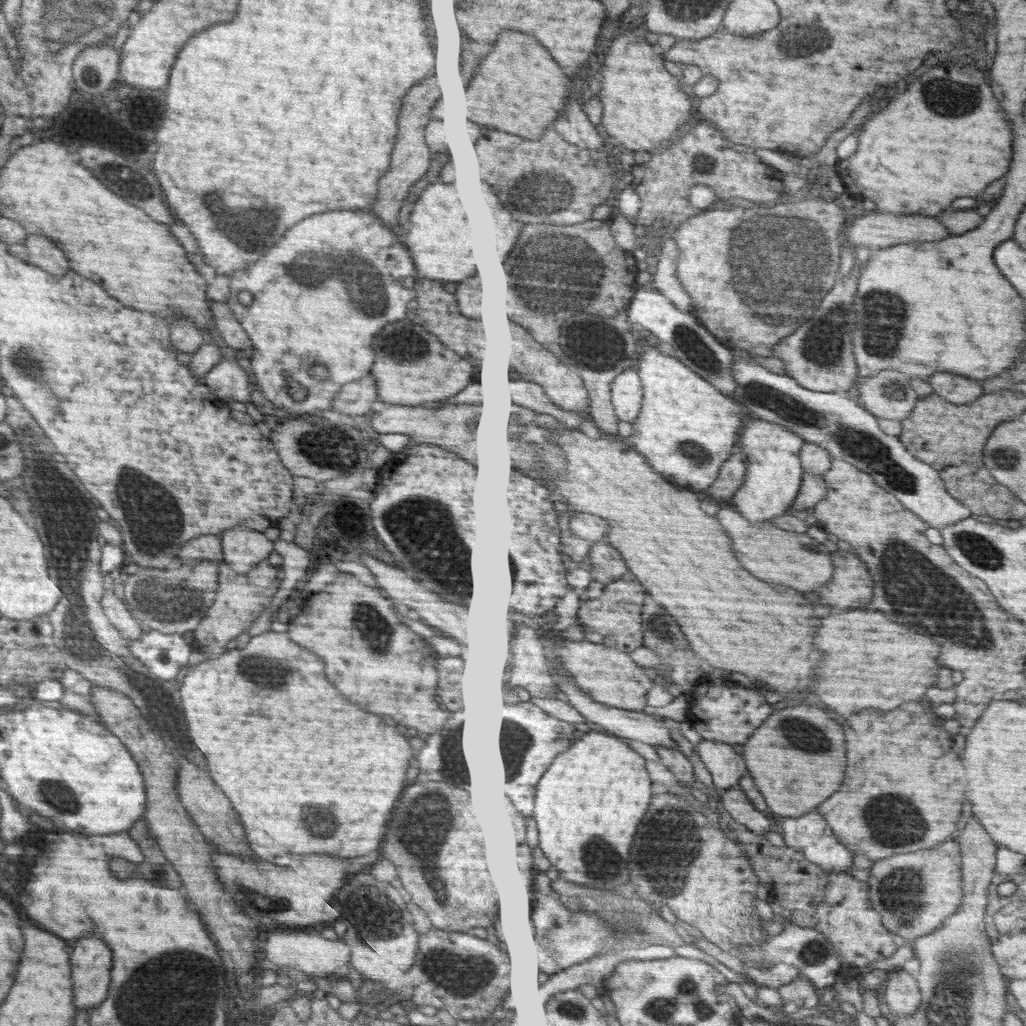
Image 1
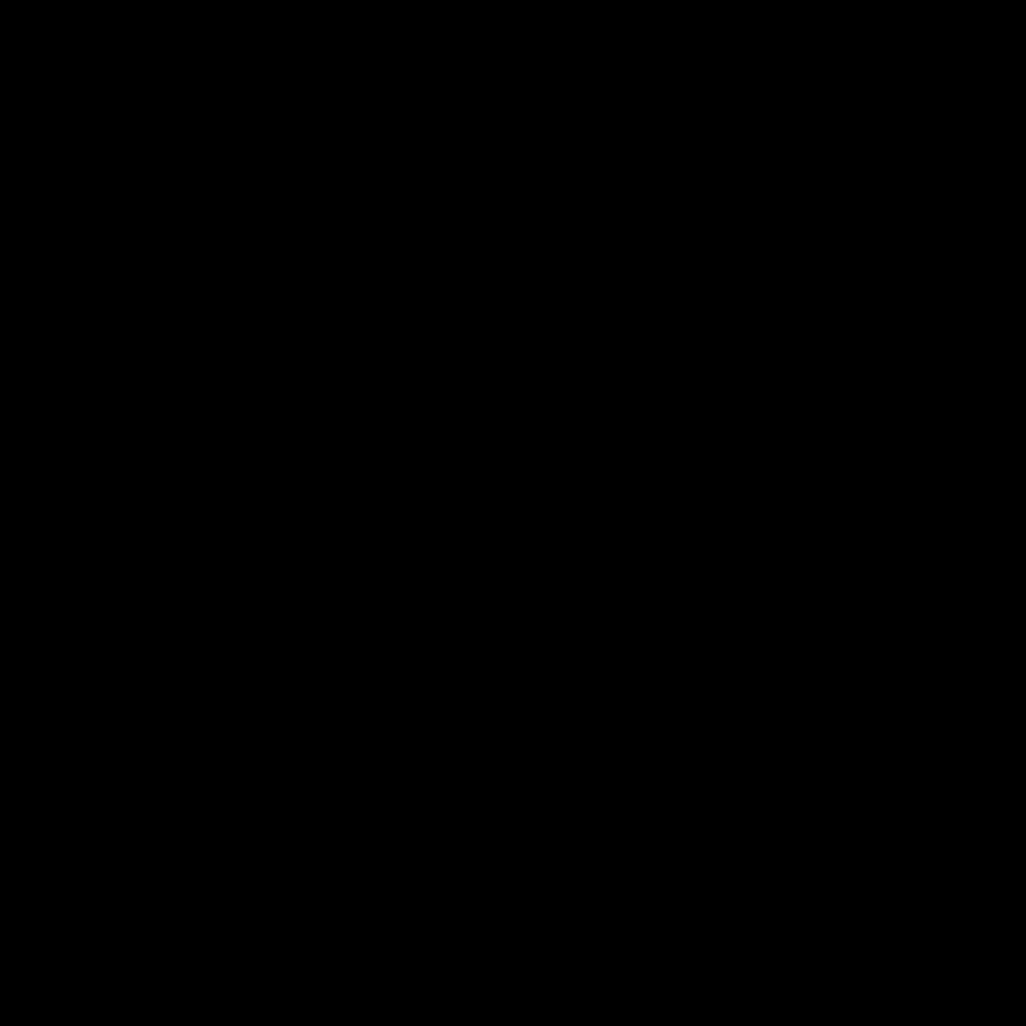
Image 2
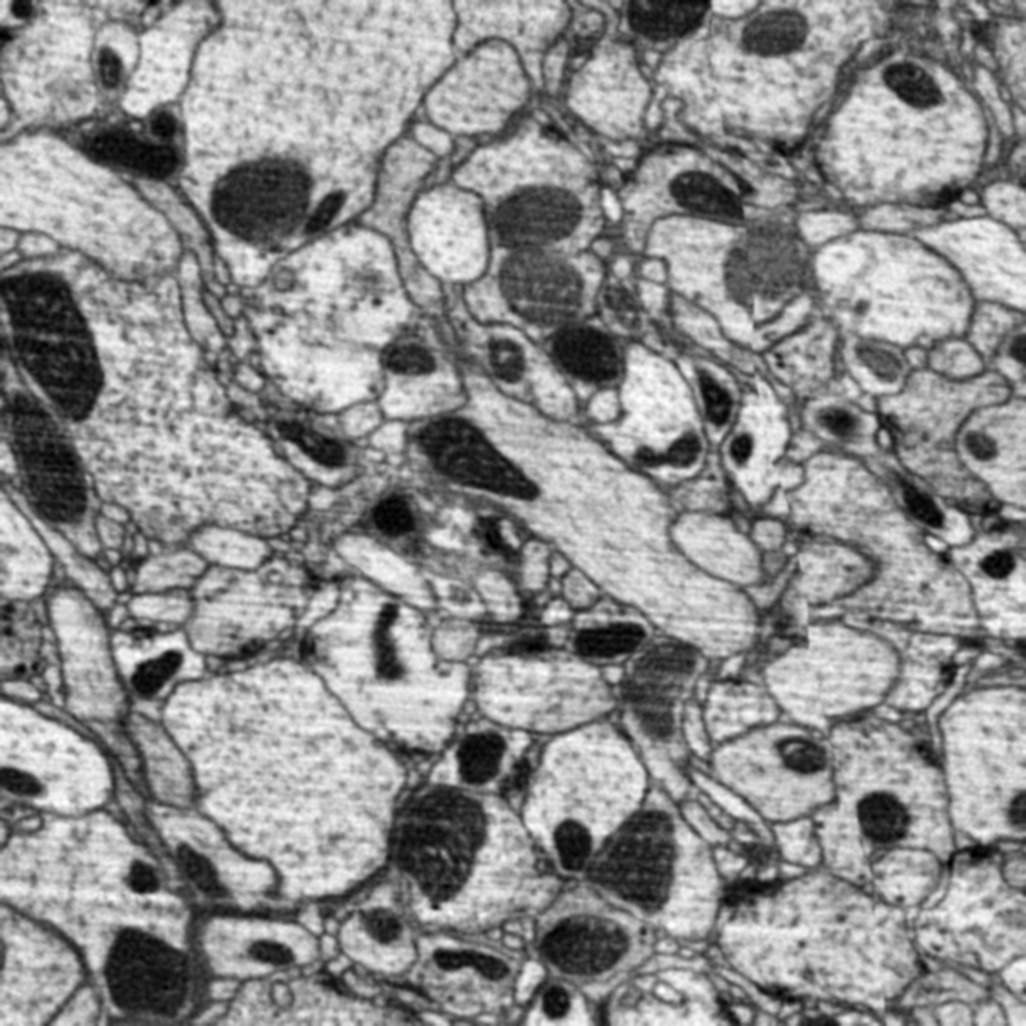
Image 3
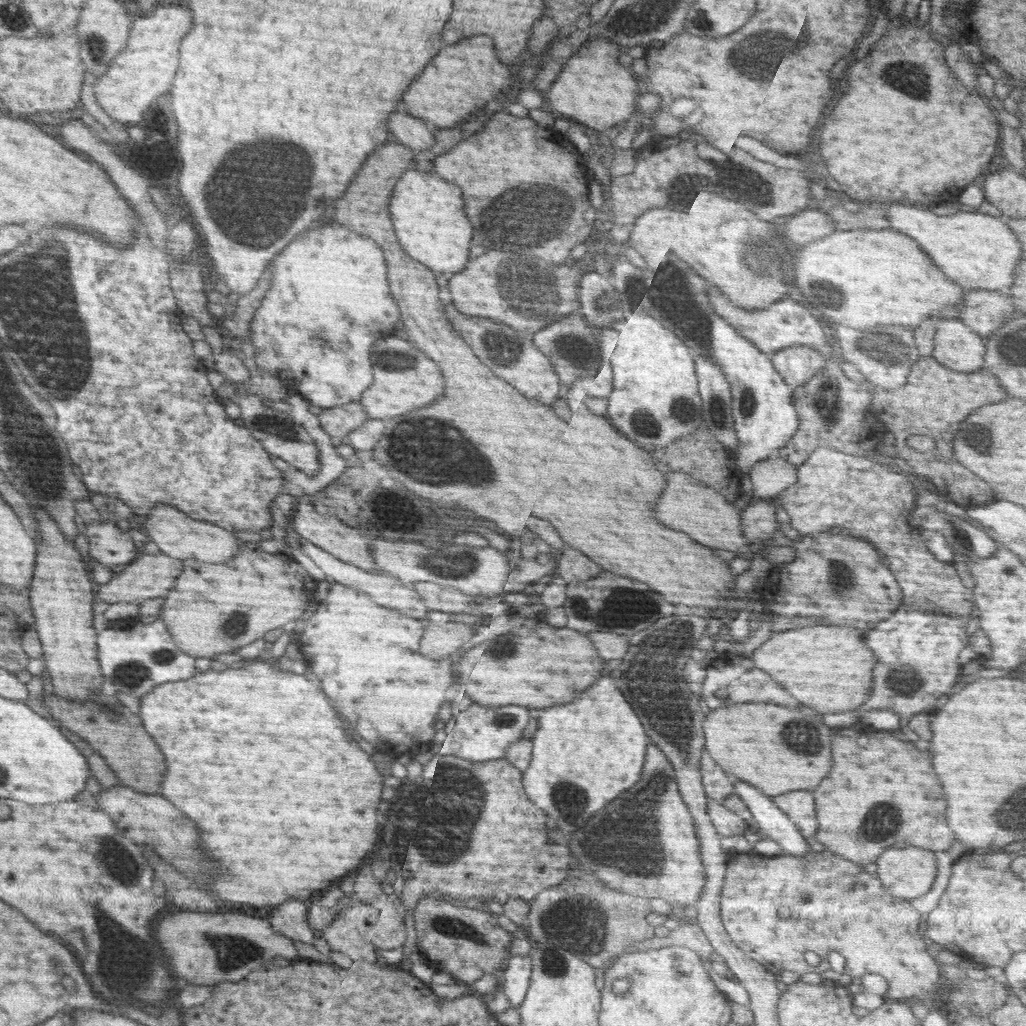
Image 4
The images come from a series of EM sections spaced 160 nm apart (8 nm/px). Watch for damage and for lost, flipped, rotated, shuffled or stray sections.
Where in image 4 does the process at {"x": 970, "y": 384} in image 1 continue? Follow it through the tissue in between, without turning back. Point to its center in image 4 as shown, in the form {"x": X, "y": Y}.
{"x": 958, "y": 347}

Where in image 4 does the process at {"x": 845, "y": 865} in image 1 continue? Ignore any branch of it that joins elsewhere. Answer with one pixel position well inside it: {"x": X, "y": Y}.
{"x": 801, "y": 806}

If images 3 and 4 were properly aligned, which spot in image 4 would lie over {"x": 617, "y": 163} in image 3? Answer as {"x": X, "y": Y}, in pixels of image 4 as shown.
{"x": 609, "y": 163}

